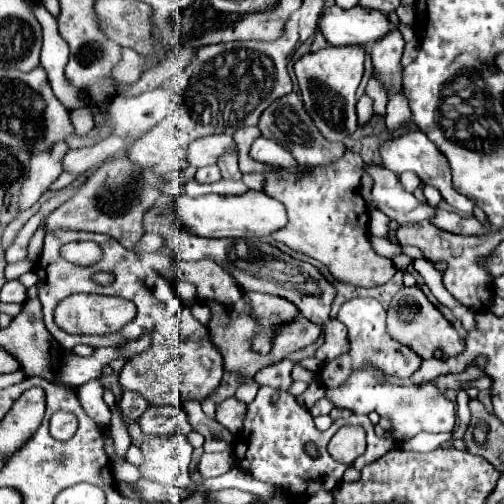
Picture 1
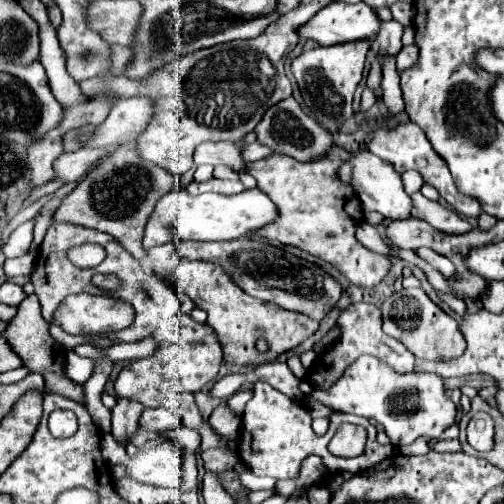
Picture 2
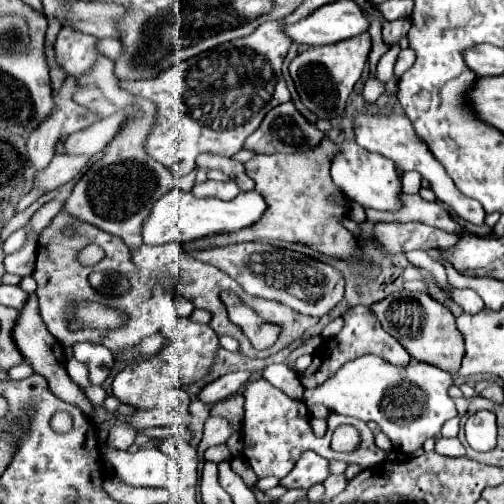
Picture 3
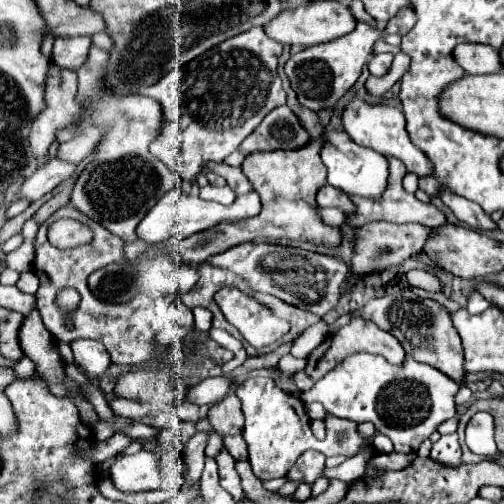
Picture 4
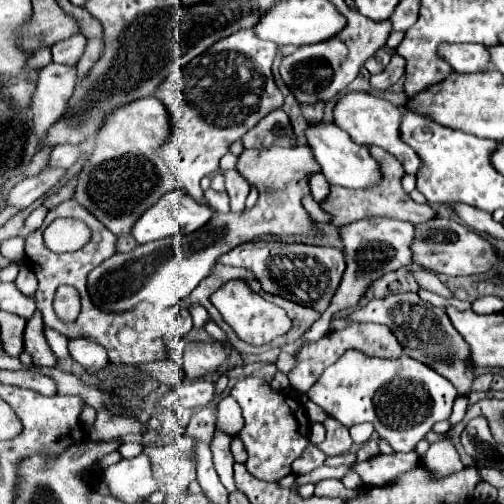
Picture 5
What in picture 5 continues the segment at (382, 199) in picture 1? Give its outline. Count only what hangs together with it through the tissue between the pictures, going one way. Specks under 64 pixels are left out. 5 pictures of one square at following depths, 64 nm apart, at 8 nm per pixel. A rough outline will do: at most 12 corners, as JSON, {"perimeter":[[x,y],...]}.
{"perimeter":[[324,120],[304,136],[330,184],[380,180],[368,148]]}

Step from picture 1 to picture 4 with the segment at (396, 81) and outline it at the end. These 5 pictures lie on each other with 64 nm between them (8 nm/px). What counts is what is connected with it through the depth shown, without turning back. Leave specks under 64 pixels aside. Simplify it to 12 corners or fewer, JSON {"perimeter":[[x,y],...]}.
{"perimeter":[[412,4],[386,26],[386,34],[404,36],[416,24]]}

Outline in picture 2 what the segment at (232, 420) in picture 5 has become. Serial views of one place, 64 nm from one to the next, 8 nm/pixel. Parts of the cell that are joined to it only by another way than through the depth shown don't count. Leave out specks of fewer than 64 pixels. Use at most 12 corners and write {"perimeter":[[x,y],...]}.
{"perimeter":[[250,390],[236,392],[224,404],[242,414],[250,400]]}

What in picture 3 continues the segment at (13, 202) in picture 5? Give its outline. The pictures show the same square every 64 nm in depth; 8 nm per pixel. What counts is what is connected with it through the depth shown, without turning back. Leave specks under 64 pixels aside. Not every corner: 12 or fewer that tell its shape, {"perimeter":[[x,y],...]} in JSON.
{"perimeter":[[54,156],[32,188],[56,190],[82,172],[88,156]]}

